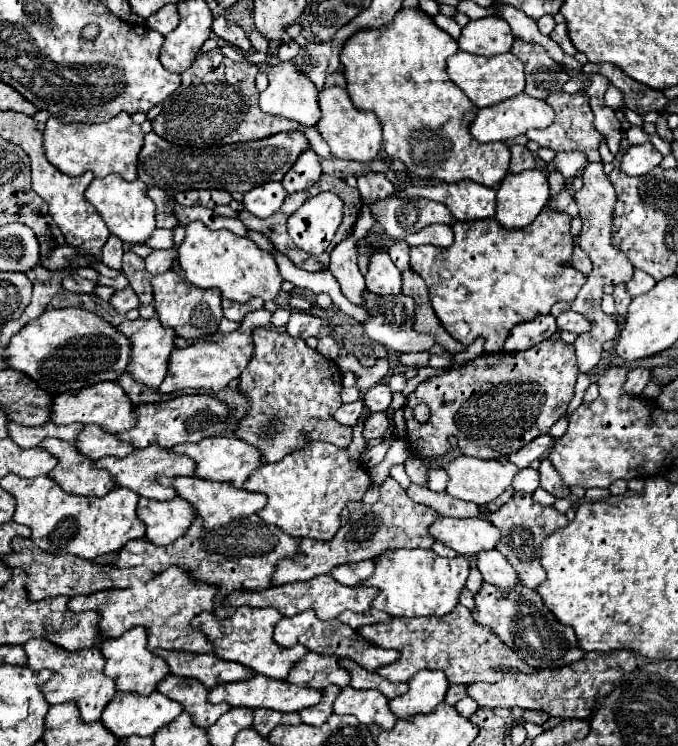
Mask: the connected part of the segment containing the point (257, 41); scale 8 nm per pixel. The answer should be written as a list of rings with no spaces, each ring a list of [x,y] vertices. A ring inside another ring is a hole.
[[[251,31],[247,37],[249,37],[249,41],[251,41],[251,45],[253,45],[255,51],[259,51],[259,53],[267,53],[269,41],[267,41],[263,35],[259,35],[259,31]]]

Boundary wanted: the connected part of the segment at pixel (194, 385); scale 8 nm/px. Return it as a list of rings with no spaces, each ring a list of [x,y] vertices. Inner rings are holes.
[[[265,309],[253,311],[241,321],[241,327],[233,333],[215,333],[203,339],[197,339],[193,345],[185,349],[175,349],[169,355],[169,367],[167,377],[159,385],[157,393],[175,393],[181,389],[209,389],[209,391],[221,391],[237,379],[243,373],[243,367],[247,367],[251,359],[251,331],[255,327],[267,327],[271,321],[271,313]]]

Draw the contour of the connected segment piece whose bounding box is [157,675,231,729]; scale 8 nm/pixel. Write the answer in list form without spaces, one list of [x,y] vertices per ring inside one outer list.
[[[167,675],[159,685],[157,691],[165,697],[181,703],[183,711],[191,715],[197,727],[211,727],[223,713],[231,707],[225,703],[211,705],[207,703],[207,687],[203,687],[197,679],[175,679],[175,675]]]

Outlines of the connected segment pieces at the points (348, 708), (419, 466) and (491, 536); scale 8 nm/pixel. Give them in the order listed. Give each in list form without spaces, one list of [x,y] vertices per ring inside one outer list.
[[[345,687],[335,703],[335,715],[355,715],[365,725],[379,725],[381,729],[391,729],[397,721],[393,711],[389,709],[389,701],[379,691],[357,691],[353,687]]]
[[[409,457],[405,461],[405,469],[407,469],[407,475],[409,475],[411,483],[419,483],[419,485],[425,485],[427,483],[427,467],[423,465],[421,459]]]
[[[441,517],[431,523],[429,535],[465,557],[473,557],[479,551],[495,549],[495,543],[499,541],[499,529],[493,523],[487,523],[483,517],[473,519]]]

